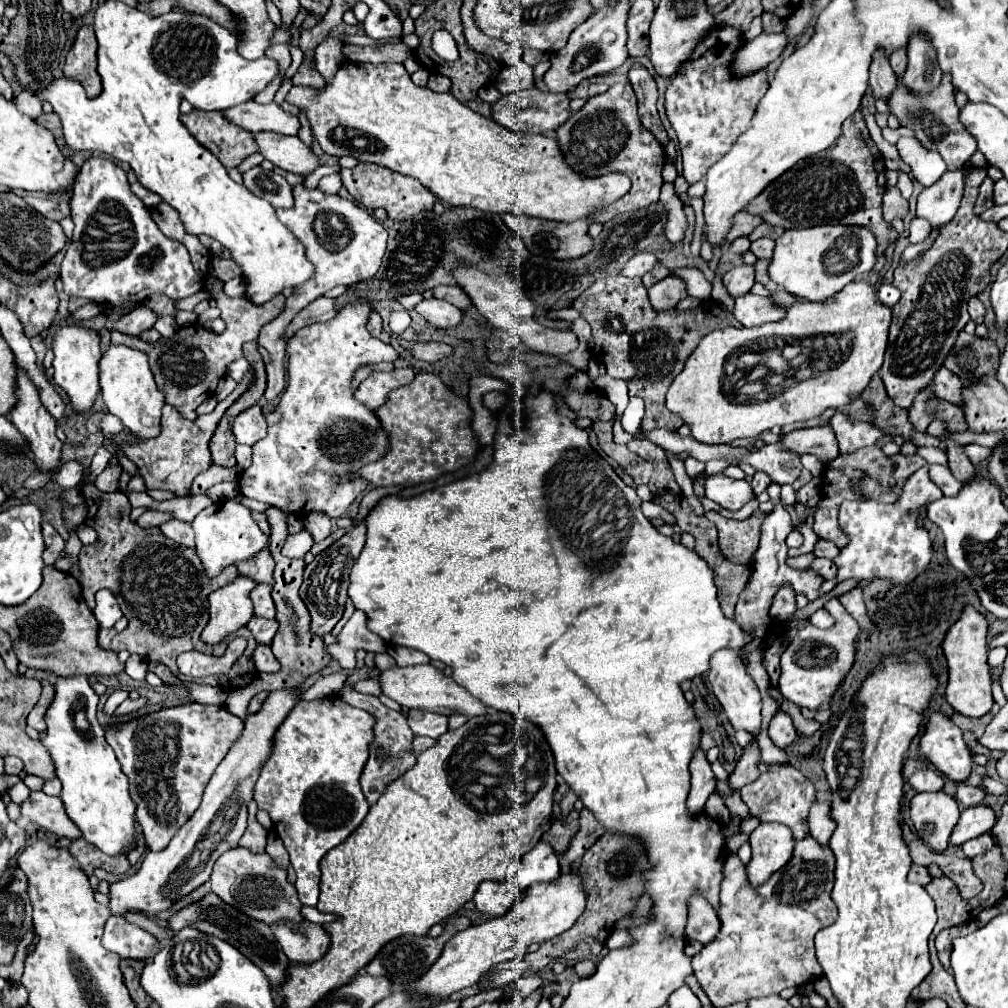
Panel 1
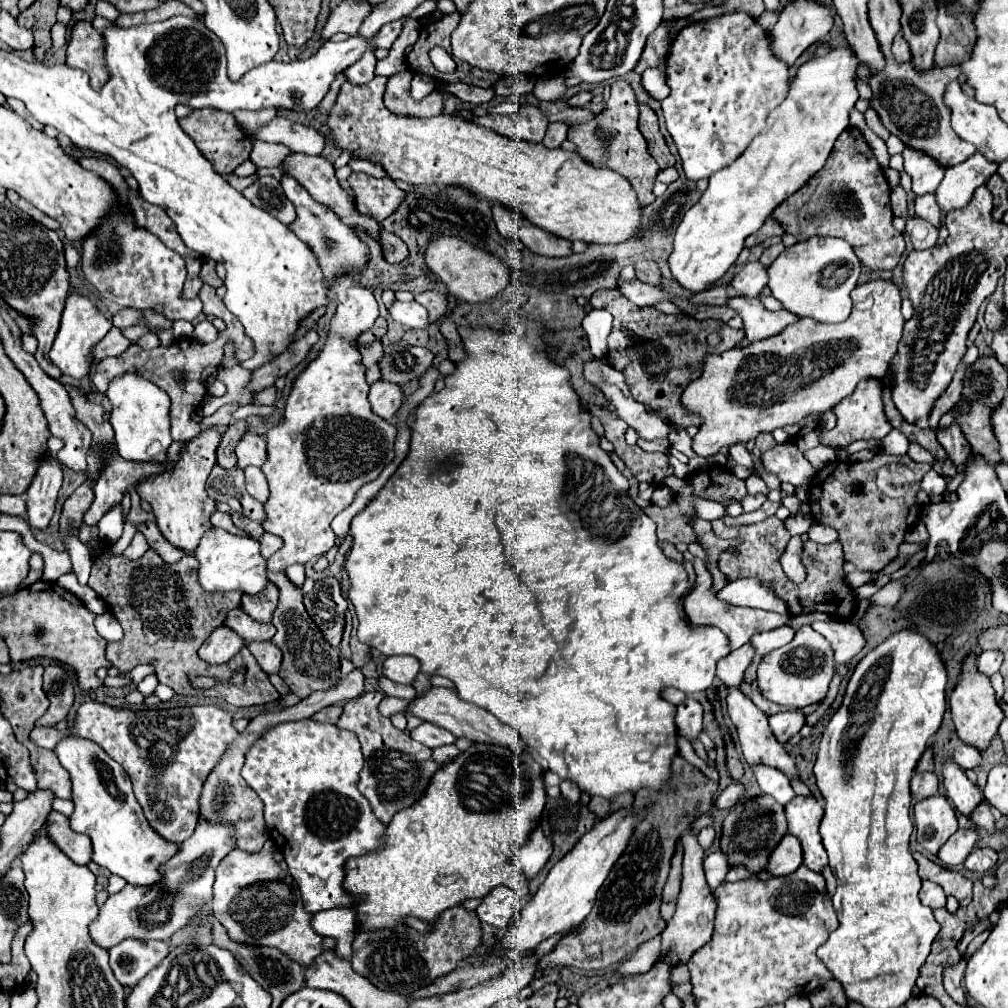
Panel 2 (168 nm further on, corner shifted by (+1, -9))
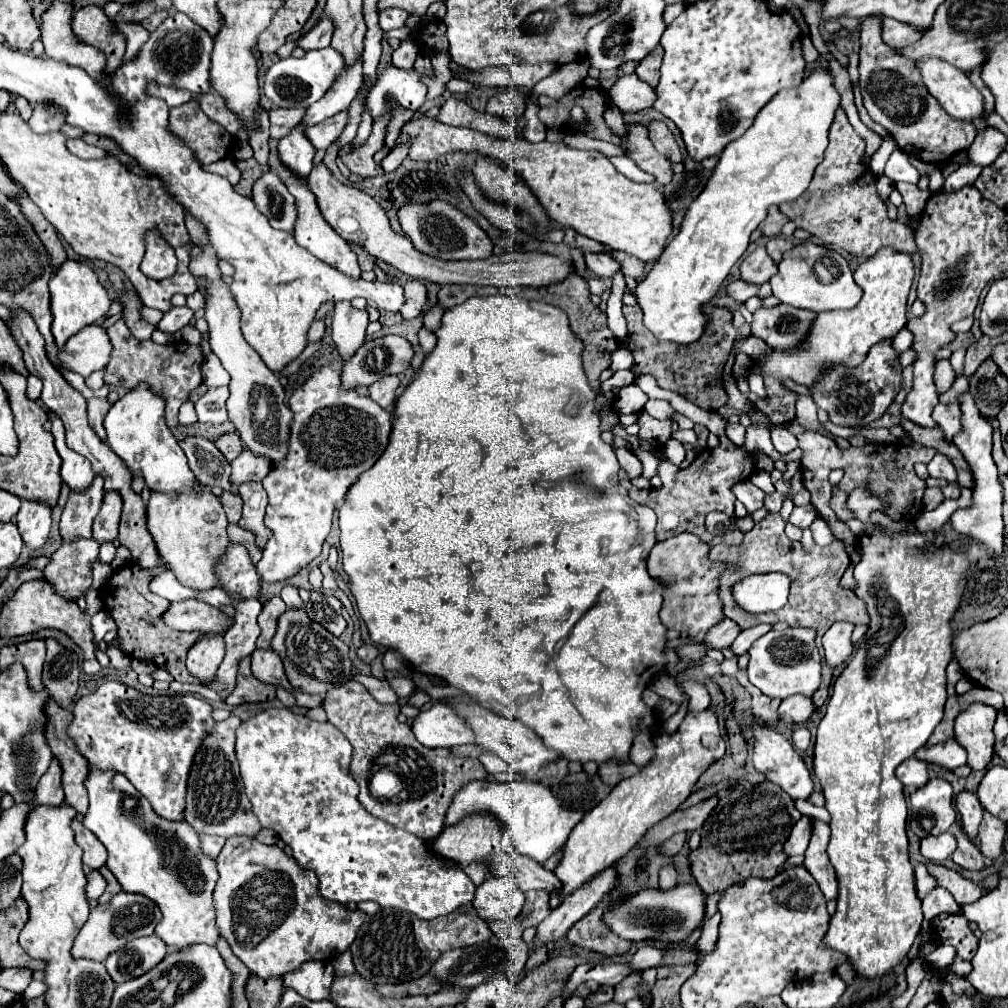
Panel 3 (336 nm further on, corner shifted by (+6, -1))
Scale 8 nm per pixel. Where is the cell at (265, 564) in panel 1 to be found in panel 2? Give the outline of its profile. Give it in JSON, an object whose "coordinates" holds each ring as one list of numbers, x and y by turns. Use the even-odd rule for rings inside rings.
{"coordinates":[[266,583,264,591,260,595,242,595,242,609,248,611,258,621,270,621,272,611,276,609,278,603,278,589,272,583]]}

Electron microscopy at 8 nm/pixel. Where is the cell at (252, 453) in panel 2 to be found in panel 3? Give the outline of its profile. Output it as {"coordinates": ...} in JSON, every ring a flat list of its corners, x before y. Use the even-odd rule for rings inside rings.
{"coordinates":[[243,451,235,461,231,461,231,485,239,487,241,483,249,481,263,481,271,469,271,463,267,459,259,459,257,455,251,455,251,451]]}

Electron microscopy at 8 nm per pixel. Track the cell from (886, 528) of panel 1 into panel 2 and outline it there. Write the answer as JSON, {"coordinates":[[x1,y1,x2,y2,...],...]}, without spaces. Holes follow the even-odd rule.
{"coordinates":[[930,469,930,471,924,475,920,487,922,487,922,491,926,491,928,495,940,495,940,493,946,489,946,479,944,479,940,473,936,473,934,469]]}

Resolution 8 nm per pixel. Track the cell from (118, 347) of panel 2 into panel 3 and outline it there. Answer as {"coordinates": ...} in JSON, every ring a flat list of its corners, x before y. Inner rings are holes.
{"coordinates":[[87,325,77,335,71,335,65,347,57,351,57,363,61,369,89,377,93,371,99,371,109,363,109,355,111,343,107,333,99,325]]}

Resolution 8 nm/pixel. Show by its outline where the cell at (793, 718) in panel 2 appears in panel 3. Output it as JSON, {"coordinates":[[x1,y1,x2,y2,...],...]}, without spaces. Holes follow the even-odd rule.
{"coordinates":[[791,695,791,697,783,699,783,703,779,707,779,717,785,723,803,723,811,717,813,711,815,711,815,703,811,697]]}

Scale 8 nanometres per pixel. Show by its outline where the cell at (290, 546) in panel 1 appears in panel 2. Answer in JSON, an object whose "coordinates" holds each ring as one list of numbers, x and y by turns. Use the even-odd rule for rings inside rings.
{"coordinates":[[292,565,292,567,288,567,288,569,286,569,286,575,288,575,288,579,290,579,294,585,302,587,302,583,304,583,304,565]]}

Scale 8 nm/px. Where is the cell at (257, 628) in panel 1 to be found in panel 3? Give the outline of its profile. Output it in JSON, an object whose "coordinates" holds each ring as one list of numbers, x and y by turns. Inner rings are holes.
{"coordinates":[[255,649,255,653,251,655,251,669,253,675,257,679,261,679,263,683,275,685,275,687,283,687,285,691,295,693,295,689,289,685,285,671,283,671,283,663,279,659,279,655,275,655,273,649]]}

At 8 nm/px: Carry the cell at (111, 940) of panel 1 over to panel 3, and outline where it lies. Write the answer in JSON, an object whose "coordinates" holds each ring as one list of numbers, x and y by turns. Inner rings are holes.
{"coordinates":[[139,937,107,957,105,967,115,983,141,977,167,957,167,945,157,937]]}

